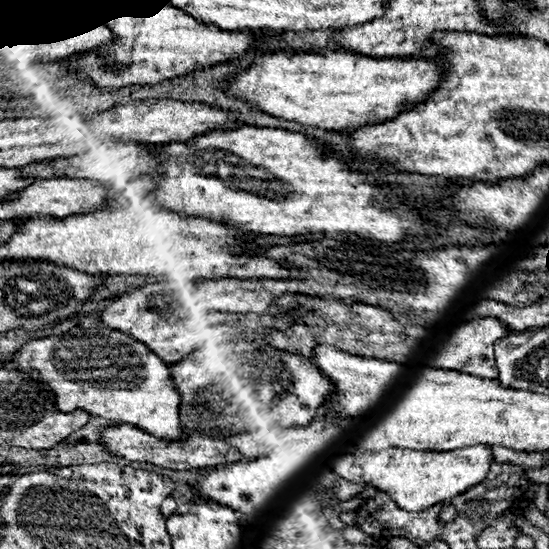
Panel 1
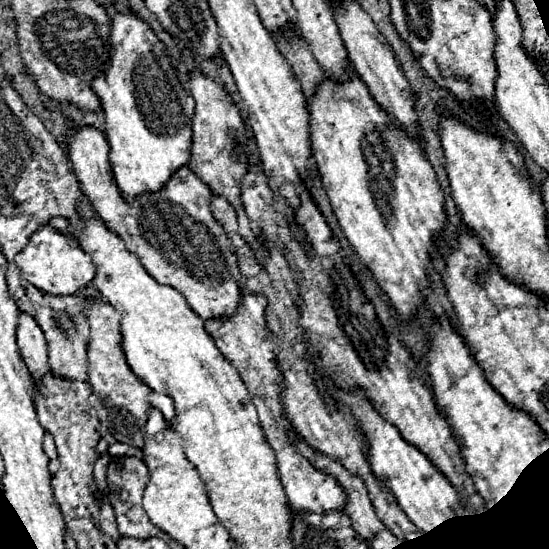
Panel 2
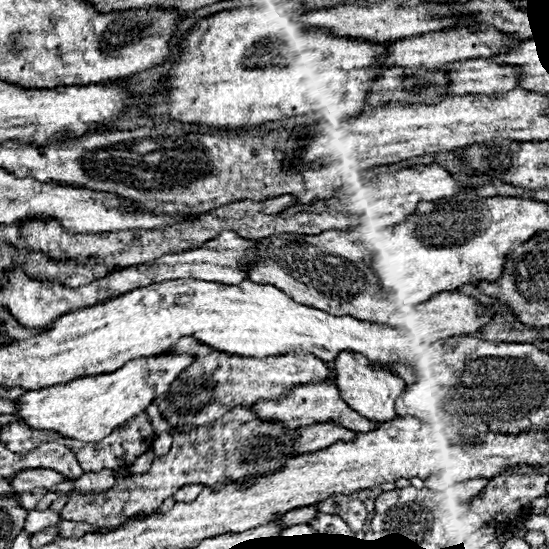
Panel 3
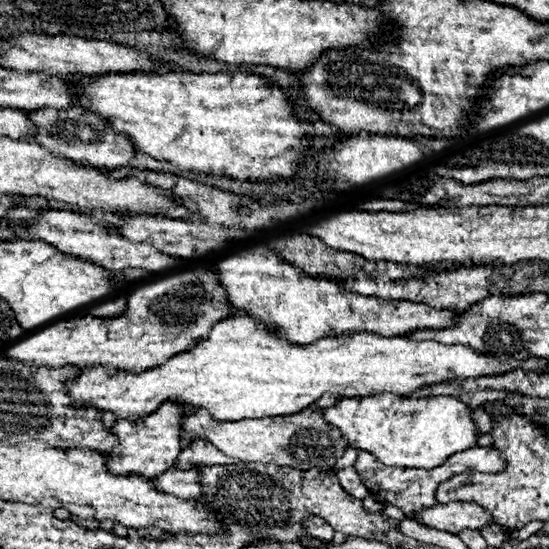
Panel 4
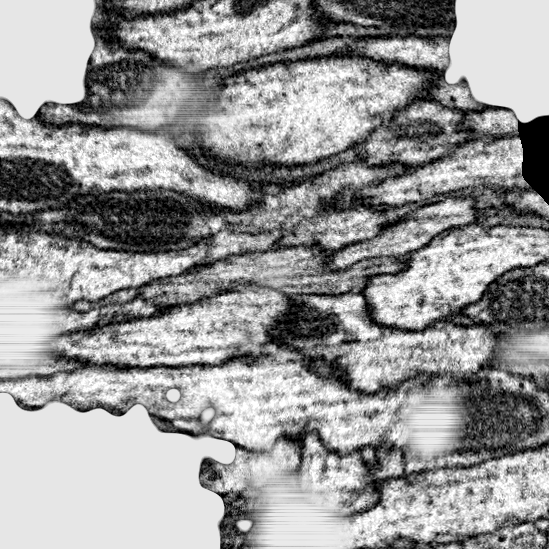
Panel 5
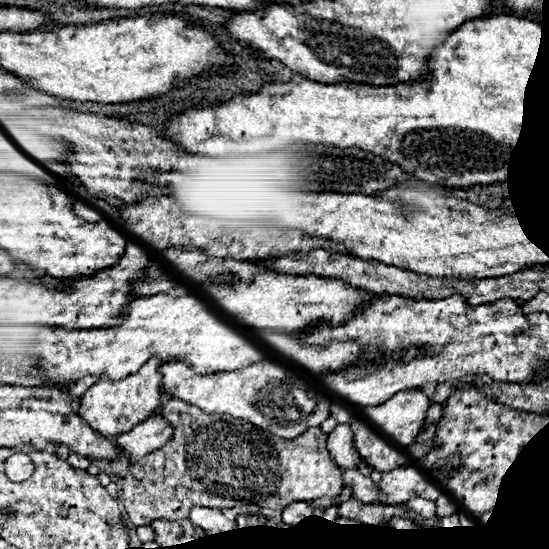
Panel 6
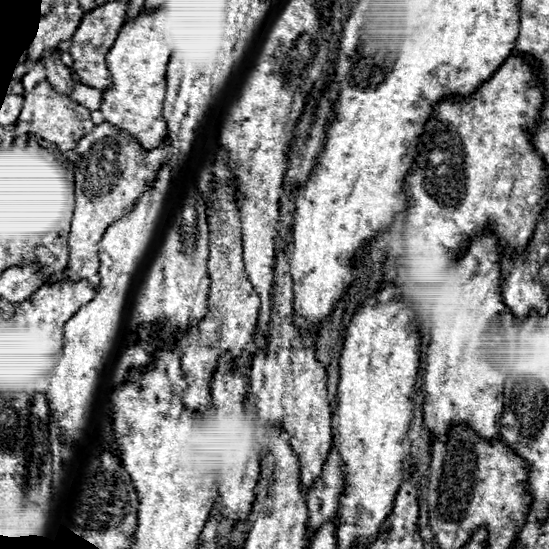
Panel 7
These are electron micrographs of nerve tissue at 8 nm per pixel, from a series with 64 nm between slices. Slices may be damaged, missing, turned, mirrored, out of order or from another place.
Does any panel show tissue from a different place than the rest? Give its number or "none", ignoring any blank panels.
none

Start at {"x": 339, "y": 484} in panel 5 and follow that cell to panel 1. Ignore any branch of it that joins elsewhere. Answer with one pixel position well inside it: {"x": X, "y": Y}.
{"x": 205, "y": 536}

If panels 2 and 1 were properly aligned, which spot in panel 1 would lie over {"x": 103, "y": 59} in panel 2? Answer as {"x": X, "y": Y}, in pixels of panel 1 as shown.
{"x": 39, "y": 391}

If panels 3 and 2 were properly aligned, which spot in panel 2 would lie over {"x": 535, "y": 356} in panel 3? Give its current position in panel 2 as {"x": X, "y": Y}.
{"x": 2, "y": 88}

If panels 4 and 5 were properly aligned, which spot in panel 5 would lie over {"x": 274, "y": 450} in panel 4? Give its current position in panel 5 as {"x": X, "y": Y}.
{"x": 215, "y": 478}

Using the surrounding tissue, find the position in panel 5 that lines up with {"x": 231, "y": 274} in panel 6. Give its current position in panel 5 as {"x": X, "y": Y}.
{"x": 219, "y": 310}

